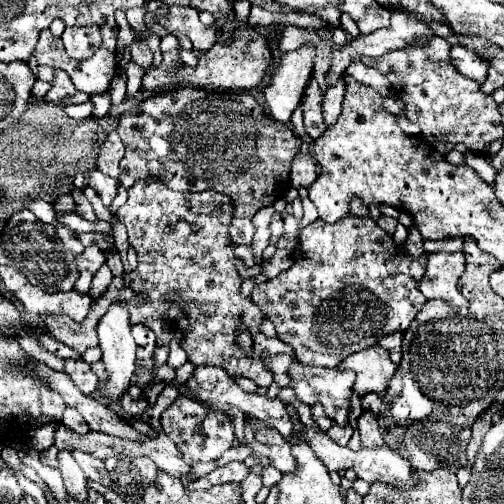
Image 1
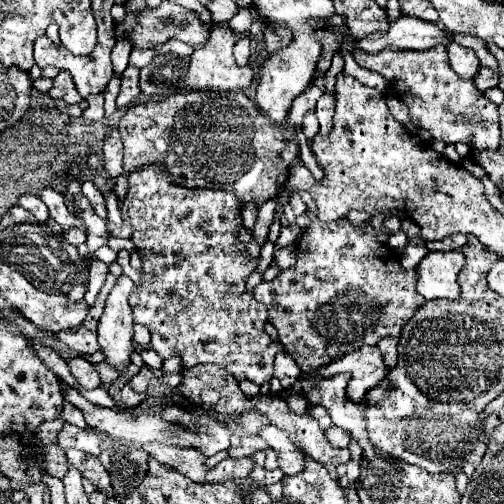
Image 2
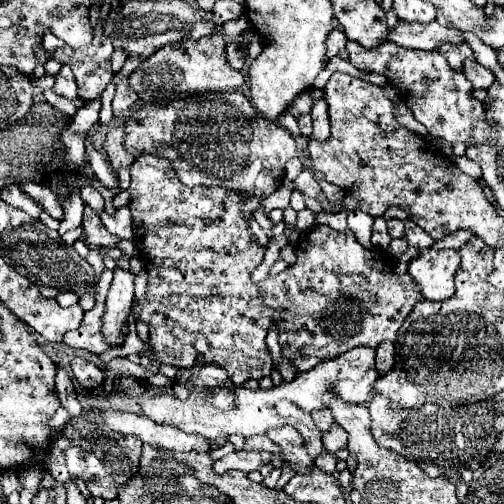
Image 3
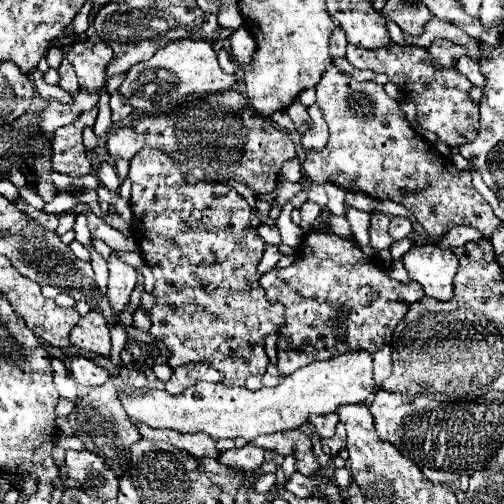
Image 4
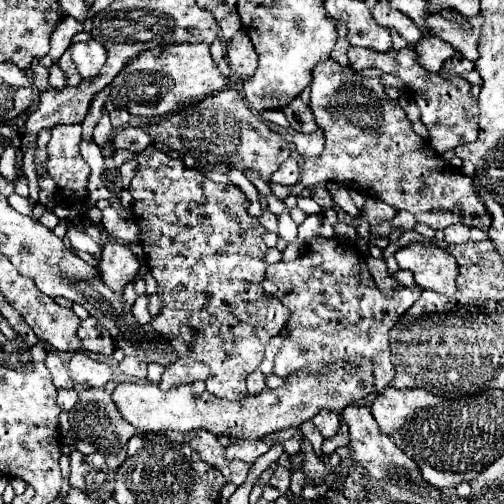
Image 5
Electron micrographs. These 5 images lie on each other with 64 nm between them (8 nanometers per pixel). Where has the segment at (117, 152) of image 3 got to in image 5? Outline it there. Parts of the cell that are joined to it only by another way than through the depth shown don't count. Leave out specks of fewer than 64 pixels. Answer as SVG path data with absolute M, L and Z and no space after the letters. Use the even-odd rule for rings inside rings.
M126 126L122 128L120 132L114 132L112 136L112 152L118 152L118 150L128 150L128 152L142 152L144 148L148 148L152 144L150 136L142 130L142 128L132 128L132 126Z

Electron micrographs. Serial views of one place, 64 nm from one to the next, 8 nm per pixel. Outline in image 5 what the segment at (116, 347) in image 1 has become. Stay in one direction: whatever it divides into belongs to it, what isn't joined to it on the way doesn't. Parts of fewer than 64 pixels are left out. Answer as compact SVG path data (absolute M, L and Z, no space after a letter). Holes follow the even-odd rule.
M106 244L102 248L100 268L102 268L104 284L108 288L112 288L112 292L124 294L126 284L136 278L140 264L128 248L124 248L120 244Z

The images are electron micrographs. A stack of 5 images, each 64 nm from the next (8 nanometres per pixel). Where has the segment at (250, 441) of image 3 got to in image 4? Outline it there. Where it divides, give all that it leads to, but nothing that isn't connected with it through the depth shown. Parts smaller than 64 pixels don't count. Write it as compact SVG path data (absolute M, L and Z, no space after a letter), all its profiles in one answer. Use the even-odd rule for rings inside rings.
M282 432L280 434L270 434L270 436L258 436L250 442L252 446L260 446L268 452L276 452L276 454L282 454L282 456L288 456L292 454L292 440L286 438Z

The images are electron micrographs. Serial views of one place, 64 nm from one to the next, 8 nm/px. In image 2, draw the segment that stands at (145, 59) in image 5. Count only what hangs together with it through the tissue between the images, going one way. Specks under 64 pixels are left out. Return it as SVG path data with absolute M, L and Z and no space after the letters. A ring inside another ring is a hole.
M216 26L210 32L210 40L204 48L196 48L190 62L184 62L174 52L170 54L158 54L154 60L140 70L140 90L144 96L150 96L154 100L162 100L176 92L188 92L188 90L244 90L254 80L256 72L250 64L238 66L234 60L234 44L242 36L230 28Z

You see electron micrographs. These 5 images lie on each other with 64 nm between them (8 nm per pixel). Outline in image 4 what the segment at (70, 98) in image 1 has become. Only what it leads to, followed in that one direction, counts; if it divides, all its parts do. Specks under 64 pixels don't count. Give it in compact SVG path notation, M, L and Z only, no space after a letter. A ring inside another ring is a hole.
M62 60L62 66L58 68L58 74L60 74L58 86L62 90L66 90L68 94L76 94L80 90L78 80L76 80L76 72L72 72L72 64L68 64L68 60Z

